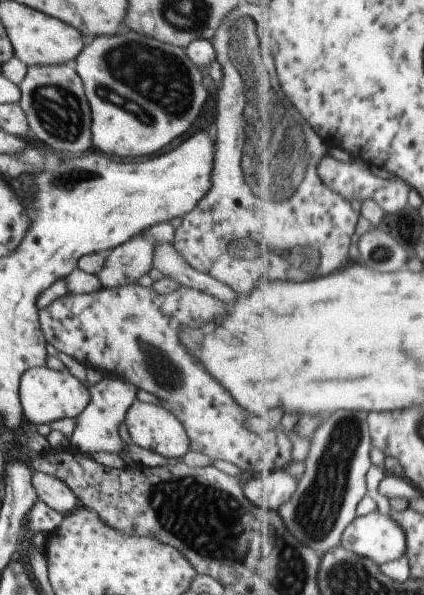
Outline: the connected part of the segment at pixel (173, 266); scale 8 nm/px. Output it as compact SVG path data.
M170 243L154 244L153 267L176 283L200 290L226 304L233 304L238 296L226 284L191 268Z

